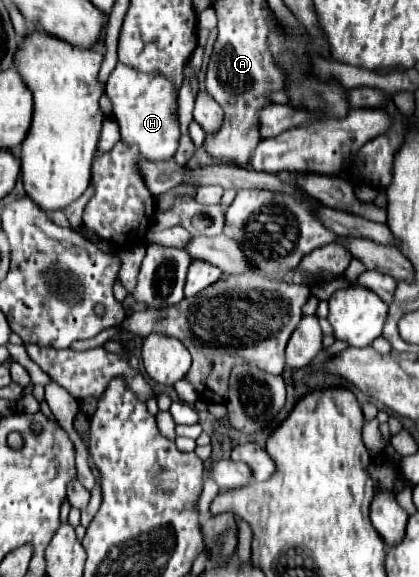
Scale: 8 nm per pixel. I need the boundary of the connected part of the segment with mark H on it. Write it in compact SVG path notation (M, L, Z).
M118 62L106 82L106 94L114 104L114 118L120 124L122 140L138 144L146 160L166 160L174 156L180 138L178 92L174 82L162 78L162 74L144 74Z

